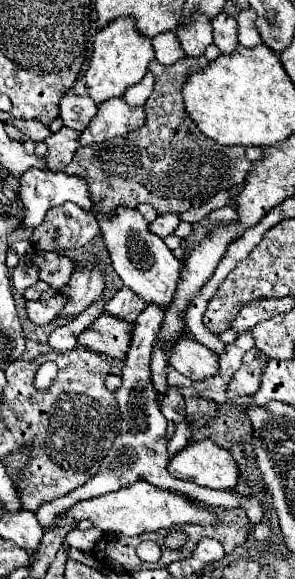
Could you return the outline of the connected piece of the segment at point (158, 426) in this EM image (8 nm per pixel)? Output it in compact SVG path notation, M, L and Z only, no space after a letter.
M148 304L144 308L144 312L138 316L136 324L134 324L134 334L132 334L132 342L128 348L128 354L124 358L124 368L122 368L122 386L114 392L116 404L118 404L118 412L120 412L120 434L116 436L112 448L108 450L108 454L104 456L100 470L96 472L96 476L92 476L92 480L88 480L88 484L82 484L80 488L72 490L68 496L50 500L46 504L42 504L36 510L36 518L42 524L42 528L46 530L48 524L52 522L52 518L64 510L68 510L72 504L76 504L78 500L84 498L96 498L102 496L106 492L114 492L120 490L136 480L146 480L154 486L160 488L170 488L170 490L178 490L184 492L188 496L192 496L192 500L210 504L210 506L222 506L222 508L244 508L246 516L250 518L250 522L260 522L262 518L262 504L256 496L240 496L236 492L228 492L228 490L210 490L192 482L184 482L184 480L176 480L174 476L170 476L168 472L168 440L166 440L166 418L160 412L160 396L156 396L156 388L152 388L152 374L150 374L150 354L156 342L156 334L160 330L160 324L164 320L164 310L158 308L156 304Z

